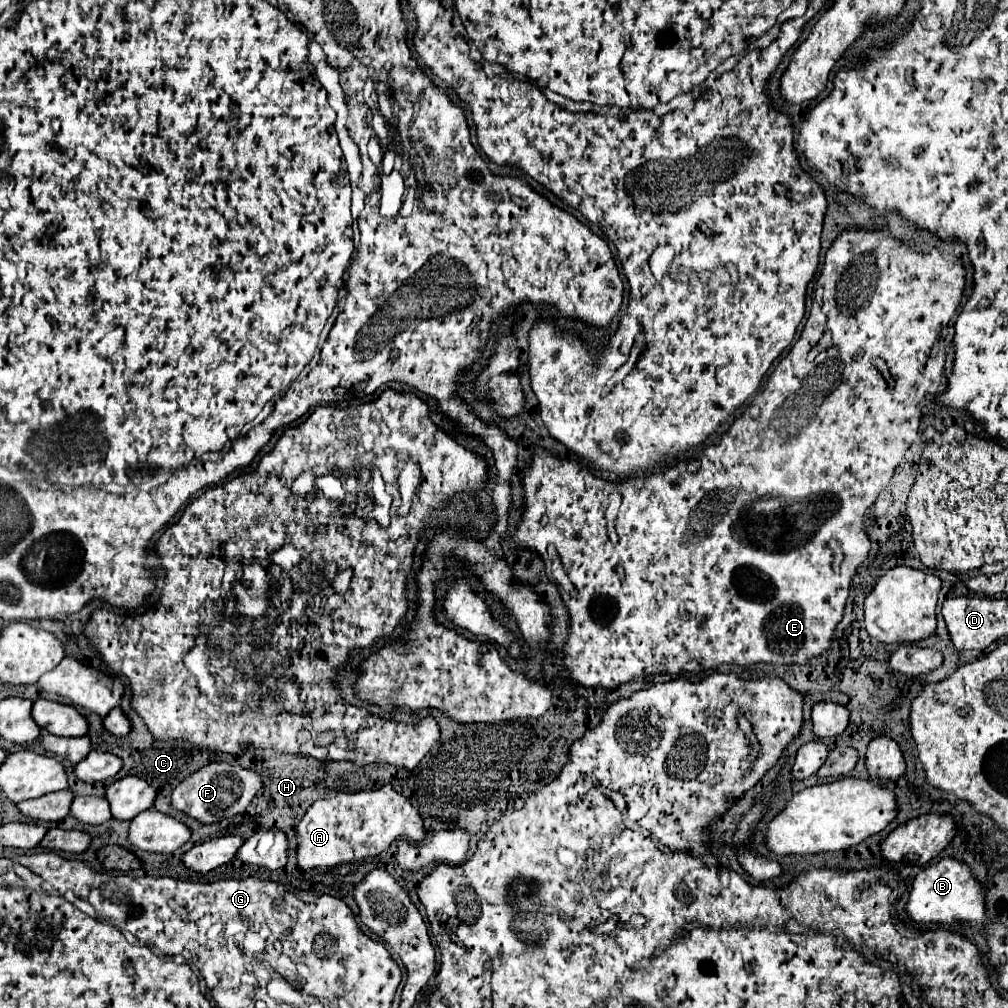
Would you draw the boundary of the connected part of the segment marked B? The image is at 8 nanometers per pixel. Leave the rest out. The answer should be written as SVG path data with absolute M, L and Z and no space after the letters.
M942 857L938 863L930 863L914 879L912 893L908 899L910 917L922 925L926 923L954 923L954 921L976 921L984 923L986 919L986 887L976 881L976 877L954 857Z

